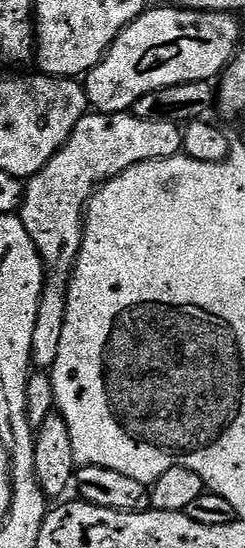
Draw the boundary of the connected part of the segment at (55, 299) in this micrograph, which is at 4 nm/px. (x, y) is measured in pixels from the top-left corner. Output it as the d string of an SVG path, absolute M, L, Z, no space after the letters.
M89 112L70 132L64 147L31 178L27 179L24 188L24 204L18 211L34 248L44 261L44 291L38 304L38 316L34 320L34 336L32 337L31 365L37 371L51 371L58 360L58 348L62 348L62 328L66 320L66 304L68 303L68 283L72 280L72 270L76 267L76 257L80 254L80 245L84 239L84 215L89 198L110 179L122 172L134 168L134 164L166 160L181 153L184 148L184 135L176 122L166 120L142 120L131 112L122 114L101 114Z

